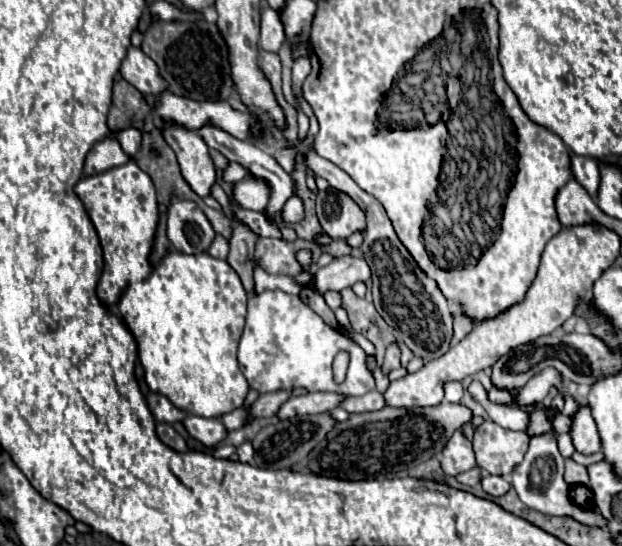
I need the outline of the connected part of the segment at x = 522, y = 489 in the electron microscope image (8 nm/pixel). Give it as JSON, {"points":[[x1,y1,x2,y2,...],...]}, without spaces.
{"points":[[550,432,550,436,532,436,530,448,522,460,522,464,516,466,512,472,512,486,518,492,518,498,532,510,542,512,544,516,568,516,578,520,584,526,596,526,606,530,606,520,598,516,598,512,590,512,580,508,570,500,568,484,564,482,564,458,558,452,558,432]]}

